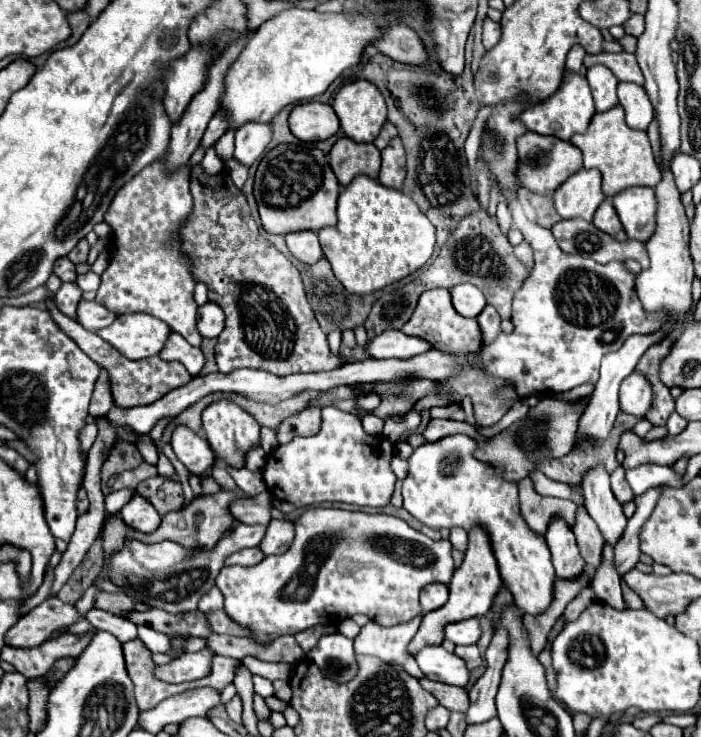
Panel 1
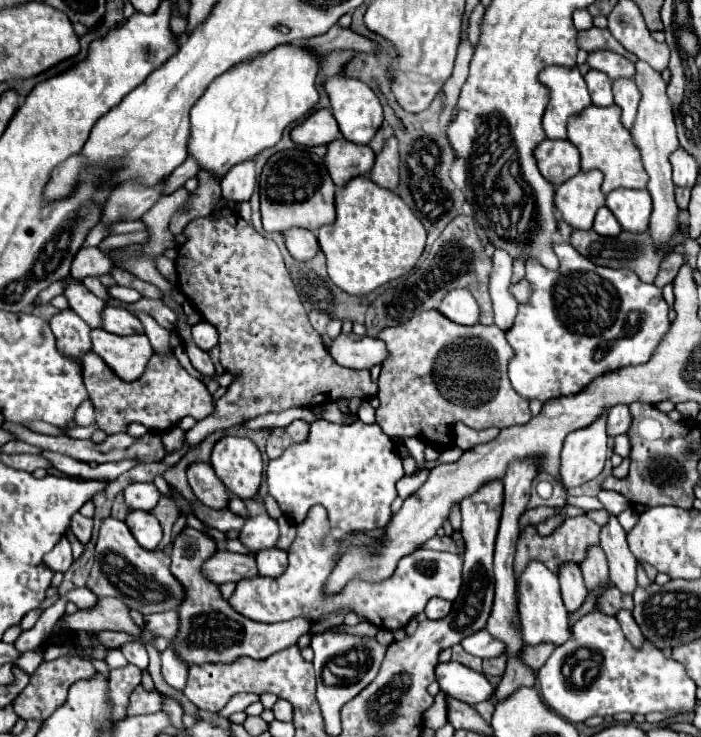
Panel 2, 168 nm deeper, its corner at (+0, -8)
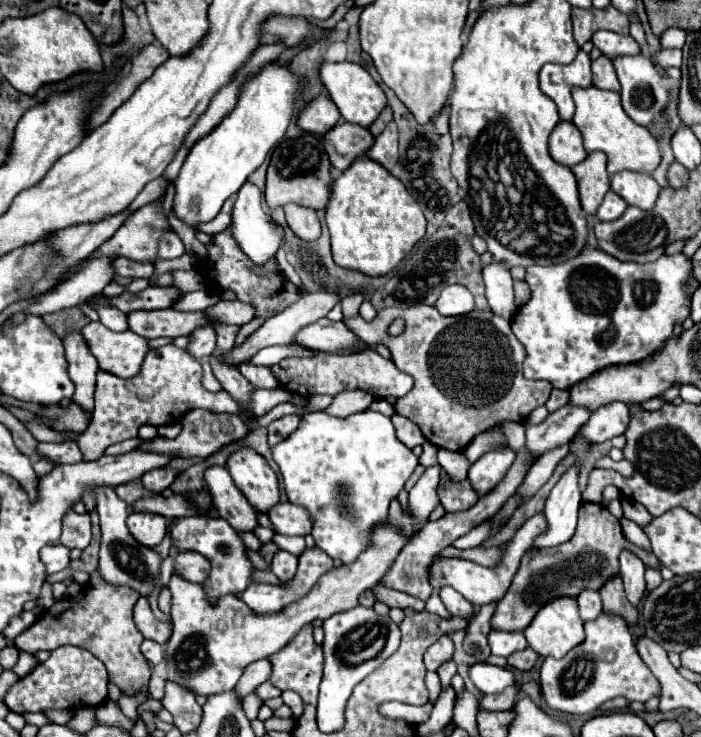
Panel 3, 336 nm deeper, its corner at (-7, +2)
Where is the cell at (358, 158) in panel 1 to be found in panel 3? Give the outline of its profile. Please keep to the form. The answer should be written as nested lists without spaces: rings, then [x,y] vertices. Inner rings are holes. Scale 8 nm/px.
[[[347,122],[337,124],[335,128],[331,128],[331,130],[323,136],[323,146],[325,146],[327,154],[329,154],[329,160],[331,160],[333,168],[339,170],[339,172],[347,170],[357,158],[365,156],[367,150],[369,150],[373,144],[375,144],[375,138],[373,138],[373,134],[371,134],[367,128],[359,128],[357,124],[347,124]]]

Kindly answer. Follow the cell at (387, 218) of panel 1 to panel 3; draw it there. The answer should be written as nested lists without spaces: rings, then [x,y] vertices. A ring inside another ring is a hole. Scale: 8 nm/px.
[[[369,158],[355,160],[331,186],[331,200],[325,212],[327,228],[331,232],[331,250],[337,266],[347,270],[357,270],[367,276],[385,276],[389,274],[409,252],[411,248],[425,236],[425,216],[409,196],[407,188],[399,178],[389,174],[381,164],[375,164]]]

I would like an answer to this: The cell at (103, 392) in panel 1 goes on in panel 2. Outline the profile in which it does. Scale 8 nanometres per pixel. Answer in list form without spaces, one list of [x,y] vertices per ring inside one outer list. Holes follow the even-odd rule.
[[[90,400],[82,402],[82,406],[78,406],[74,422],[76,422],[78,426],[90,426],[90,424],[94,422],[94,408],[92,408],[92,402],[90,402]]]

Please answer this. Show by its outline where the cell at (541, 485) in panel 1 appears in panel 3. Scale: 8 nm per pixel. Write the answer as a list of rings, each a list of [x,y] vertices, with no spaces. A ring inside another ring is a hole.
[[[623,498],[621,504],[623,504],[623,518],[629,518],[629,520],[633,520],[639,526],[643,526],[643,524],[647,524],[647,520],[651,520],[651,514],[639,502]]]

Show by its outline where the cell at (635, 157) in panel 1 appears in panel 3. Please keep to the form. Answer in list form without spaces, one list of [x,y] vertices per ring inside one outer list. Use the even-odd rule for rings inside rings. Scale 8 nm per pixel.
[[[595,86],[585,88],[585,90],[573,88],[573,100],[575,100],[575,108],[577,108],[575,116],[573,116],[573,124],[583,134],[585,150],[587,150],[587,154],[591,154],[595,150],[601,150],[607,154],[609,176],[623,172],[623,170],[651,174],[659,166],[659,162],[661,162],[659,144],[655,142],[655,138],[649,136],[649,130],[645,126],[631,122],[631,118],[621,108],[619,92],[599,90]]]

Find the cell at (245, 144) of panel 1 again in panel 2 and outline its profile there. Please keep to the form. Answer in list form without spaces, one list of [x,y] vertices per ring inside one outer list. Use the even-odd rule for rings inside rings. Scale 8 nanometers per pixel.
[[[254,160],[242,162],[234,166],[226,178],[222,180],[222,196],[232,202],[246,202],[250,200],[256,186],[256,174],[254,174]]]

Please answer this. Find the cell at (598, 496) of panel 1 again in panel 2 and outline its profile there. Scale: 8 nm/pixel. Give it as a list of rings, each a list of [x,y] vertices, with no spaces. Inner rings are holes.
[[[616,516],[610,518],[610,522],[600,532],[600,546],[606,554],[608,566],[610,566],[610,582],[622,592],[632,594],[636,590],[636,558],[628,548],[626,532],[616,520]]]

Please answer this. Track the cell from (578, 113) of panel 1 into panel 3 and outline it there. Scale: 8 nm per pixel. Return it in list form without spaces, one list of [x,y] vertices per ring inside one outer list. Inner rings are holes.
[[[583,50],[571,64],[545,64],[539,72],[541,90],[557,104],[557,112],[561,120],[573,120],[575,104],[571,98],[571,90],[575,86],[589,88],[593,82],[591,60]]]

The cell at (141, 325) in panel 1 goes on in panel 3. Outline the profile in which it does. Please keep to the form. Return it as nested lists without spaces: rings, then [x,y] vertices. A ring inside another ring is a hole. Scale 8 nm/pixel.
[[[89,322],[81,332],[95,354],[99,368],[121,378],[135,376],[149,352],[147,338],[137,336],[131,330],[113,332],[101,322]]]

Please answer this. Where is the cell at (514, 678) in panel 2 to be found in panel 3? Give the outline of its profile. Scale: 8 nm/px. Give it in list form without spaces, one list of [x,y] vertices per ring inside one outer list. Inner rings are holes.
[[[515,682],[511,688],[503,690],[501,694],[495,694],[491,698],[483,698],[479,708],[483,708],[483,710],[511,710],[513,708],[513,700],[519,694],[519,690],[521,690],[521,684]]]

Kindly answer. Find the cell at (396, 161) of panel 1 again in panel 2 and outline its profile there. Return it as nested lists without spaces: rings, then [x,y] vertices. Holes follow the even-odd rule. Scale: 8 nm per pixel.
[[[394,136],[386,140],[382,152],[376,156],[370,180],[388,190],[398,186],[398,140]]]

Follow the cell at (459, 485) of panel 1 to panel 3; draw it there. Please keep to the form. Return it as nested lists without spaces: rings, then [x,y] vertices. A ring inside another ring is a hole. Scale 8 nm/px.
[[[559,596],[541,606],[527,630],[523,632],[527,644],[537,654],[561,658],[565,652],[583,642],[583,620],[577,610],[577,600]]]

